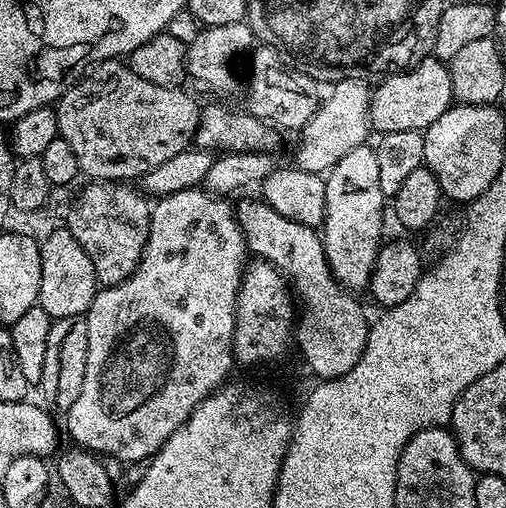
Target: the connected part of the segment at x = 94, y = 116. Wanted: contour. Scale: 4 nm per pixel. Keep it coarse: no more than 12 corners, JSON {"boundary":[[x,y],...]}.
{"boundary":[[96,64],[57,100],[89,181],[140,180],[190,150],[199,103]]}

